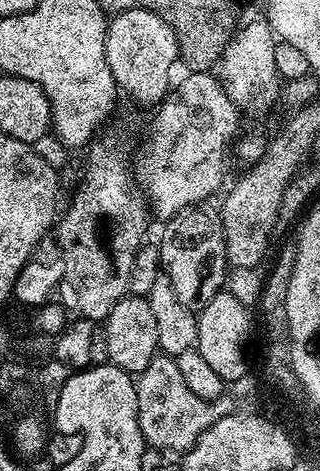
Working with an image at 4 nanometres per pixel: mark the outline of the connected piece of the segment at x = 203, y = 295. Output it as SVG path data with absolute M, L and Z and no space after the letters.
M197 205L187 211L179 211L173 219L163 224L164 232L158 238L160 266L166 269L178 301L195 313L210 305L219 291L225 290L224 274L230 271L220 216L213 212L211 215L204 209Z

